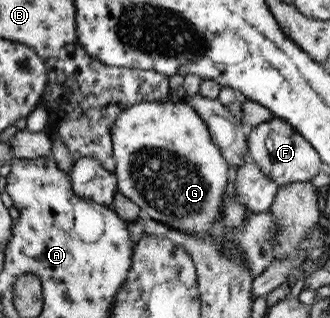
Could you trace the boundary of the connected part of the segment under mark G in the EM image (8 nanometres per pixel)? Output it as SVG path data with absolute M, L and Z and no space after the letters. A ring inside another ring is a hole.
M168 99L131 104L131 106L127 106L127 108L123 108L123 110L119 112L109 131L111 131L112 156L116 161L115 168L113 168L112 171L115 173L116 191L125 195L135 206L139 207L142 215L157 220L157 222L161 222L161 224L167 224L167 226L171 226L171 228L177 228L177 230L181 230L181 232L185 232L185 234L189 234L189 236L195 236L195 238L199 238L199 240L207 238L209 232L213 230L213 224L221 218L221 196L225 194L227 182L231 180L234 168L229 166L221 157L217 146L213 144L211 137L209 137L207 125L203 123L203 120L199 118L199 115L191 108L191 105L187 104L185 101L173 103Z

